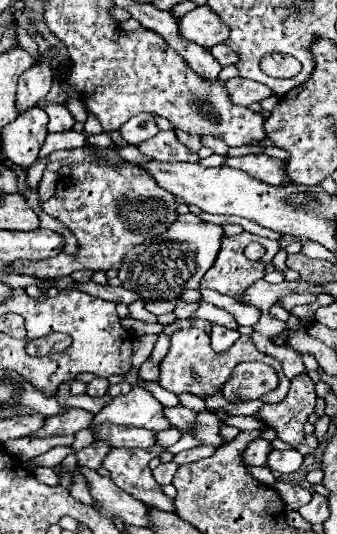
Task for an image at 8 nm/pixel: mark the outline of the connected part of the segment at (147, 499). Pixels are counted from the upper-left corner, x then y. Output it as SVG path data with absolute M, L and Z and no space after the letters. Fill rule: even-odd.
M183 433L176 444L169 446L168 448L162 448L160 446L154 446L154 448L148 448L148 450L138 450L138 448L112 448L110 454L106 456L104 460L104 468L110 472L110 480L122 488L122 492L134 496L136 500L140 500L142 504L146 504L148 508L156 508L156 510L164 510L164 512L172 512L174 514L174 502L162 492L162 488L156 484L154 476L152 476L152 470L148 468L148 462L152 458L156 458L160 452L169 451L172 454L177 454L178 452L191 449L202 445L203 443L196 440L189 434Z

